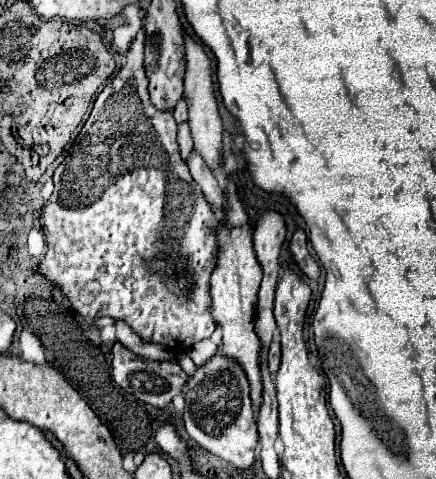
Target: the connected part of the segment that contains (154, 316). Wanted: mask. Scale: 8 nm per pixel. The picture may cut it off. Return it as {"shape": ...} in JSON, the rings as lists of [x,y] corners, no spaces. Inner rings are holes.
{"shape":[[[139,30],[135,42],[131,44],[127,52],[127,62],[125,66],[115,74],[115,78],[101,90],[101,94],[95,100],[95,106],[83,124],[81,132],[77,134],[75,142],[67,150],[63,162],[55,168],[53,174],[55,190],[49,198],[49,202],[43,208],[43,230],[47,238],[47,254],[39,264],[39,272],[49,278],[53,284],[57,284],[63,294],[71,300],[75,312],[79,312],[85,318],[101,318],[109,316],[113,320],[123,320],[127,322],[137,334],[141,334],[143,340],[151,340],[157,344],[165,344],[169,348],[177,350],[189,350],[195,342],[211,338],[211,334],[217,328],[217,322],[213,320],[209,308],[211,308],[211,294],[209,294],[209,278],[215,270],[217,264],[217,252],[219,252],[219,242],[217,242],[217,226],[219,220],[215,212],[211,212],[209,204],[203,200],[203,192],[199,184],[189,174],[187,164],[179,156],[179,146],[177,146],[177,124],[173,118],[173,112],[159,112],[147,92],[147,76],[143,72],[143,30]]]}

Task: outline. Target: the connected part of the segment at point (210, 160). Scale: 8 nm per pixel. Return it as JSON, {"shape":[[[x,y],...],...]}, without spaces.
{"shape":[[[185,36],[185,52],[187,52],[187,76],[185,76],[185,100],[189,108],[189,128],[193,136],[193,148],[211,172],[219,170],[221,166],[221,148],[223,148],[223,126],[217,110],[217,98],[213,94],[211,82],[211,62],[201,44],[195,44],[189,36]]]}

